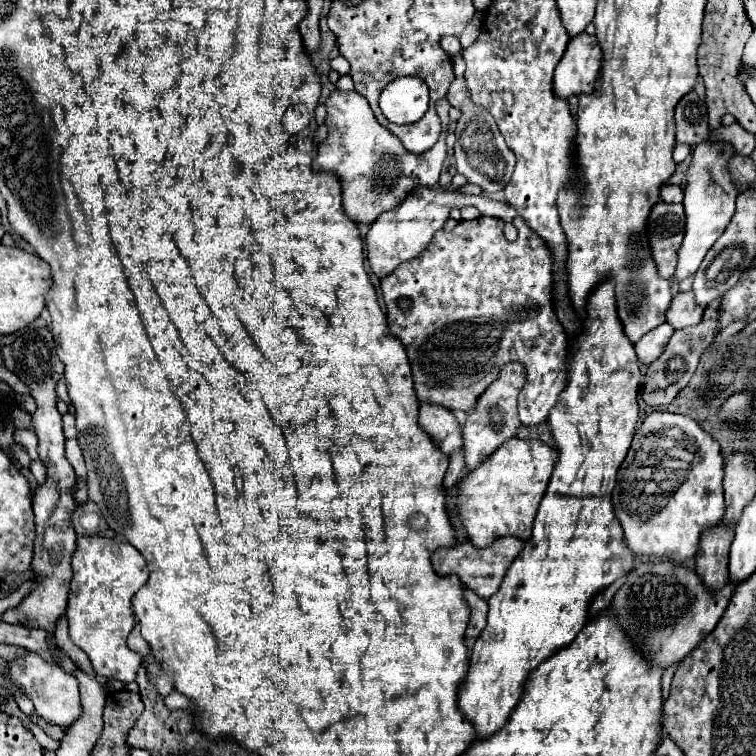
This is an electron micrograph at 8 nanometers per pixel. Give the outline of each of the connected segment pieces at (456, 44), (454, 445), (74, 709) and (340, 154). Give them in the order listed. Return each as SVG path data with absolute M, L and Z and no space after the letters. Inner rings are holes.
M444 37L444 39L440 39L440 45L442 45L442 49L444 49L450 57L454 57L456 53L462 51L458 37Z
M420 403L420 425L434 437L442 453L452 455L456 449L462 447L462 429L450 409Z
M28 653L26 657L12 661L8 679L24 691L24 695L34 703L42 719L60 727L68 727L80 715L80 693L78 693L76 677L68 675L54 663L46 663L40 655Z
M334 89L324 105L328 111L326 115L328 137L318 147L312 171L334 173L340 179L344 209L356 223L372 225L380 213L394 209L414 187L438 183L438 175L446 157L446 133L450 121L448 119L450 103L446 99L440 99L436 103L436 111L442 121L440 139L432 149L420 155L408 153L402 147L402 143L376 121L368 101L360 97L360 93Z

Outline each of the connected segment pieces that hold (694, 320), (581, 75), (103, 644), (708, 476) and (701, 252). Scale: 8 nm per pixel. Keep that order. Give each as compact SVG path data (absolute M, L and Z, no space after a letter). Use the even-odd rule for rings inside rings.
M692 291L678 293L674 295L668 313L666 313L666 323L670 323L674 329L682 329L688 325L698 325L704 315L704 305L696 305Z
M580 33L570 39L562 61L554 71L554 93L562 99L590 93L602 65L602 51L596 37Z
M77 537L76 543L72 557L74 579L70 583L66 611L70 639L90 657L98 677L130 683L142 665L142 657L126 645L126 637L136 625L130 601L148 581L148 565L144 565L146 561L140 551L124 539Z
M652 411L634 433L612 493L616 517L636 555L686 561L696 555L700 535L724 517L724 457L720 445L690 415Z
M704 141L704 143L698 143L692 151L692 161L686 171L688 185L682 201L686 209L686 235L678 251L678 267L672 281L682 281L692 273L696 273L710 245L716 241L716 237L720 237L720 233L724 233L724 229L728 227L728 221L732 219L734 201L740 193L740 189L736 187L728 171L728 161L734 153L736 153L734 145L724 141Z

